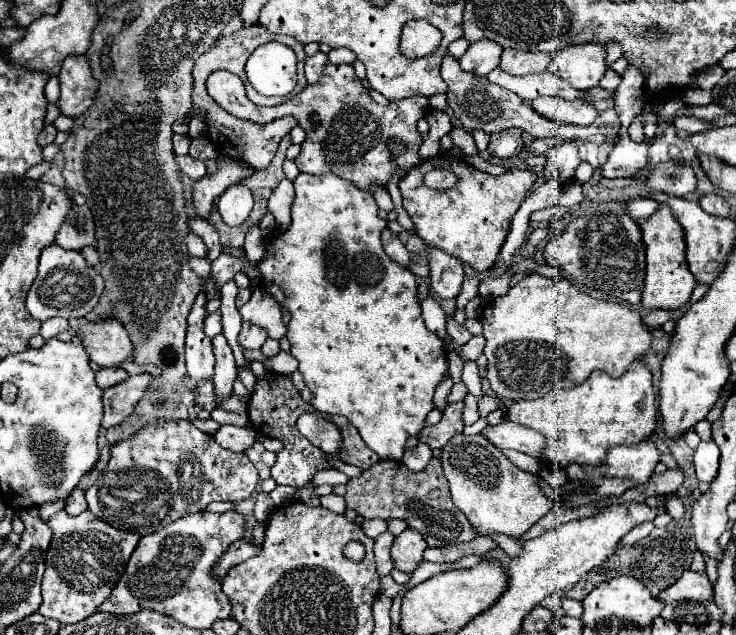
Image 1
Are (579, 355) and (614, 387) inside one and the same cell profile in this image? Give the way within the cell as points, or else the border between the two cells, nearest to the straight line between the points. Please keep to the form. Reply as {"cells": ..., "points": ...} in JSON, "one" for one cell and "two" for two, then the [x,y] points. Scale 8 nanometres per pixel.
{"cells":"two","points":[[558,390],[581,385],[587,378],[590,378],[594,371],[603,371],[609,374],[610,377],[620,378],[634,361],[642,359]]}

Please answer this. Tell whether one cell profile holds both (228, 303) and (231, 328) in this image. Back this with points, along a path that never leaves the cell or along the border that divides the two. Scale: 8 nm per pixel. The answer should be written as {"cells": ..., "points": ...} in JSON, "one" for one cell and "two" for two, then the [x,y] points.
{"cells":"one","points":[[232,314]]}

